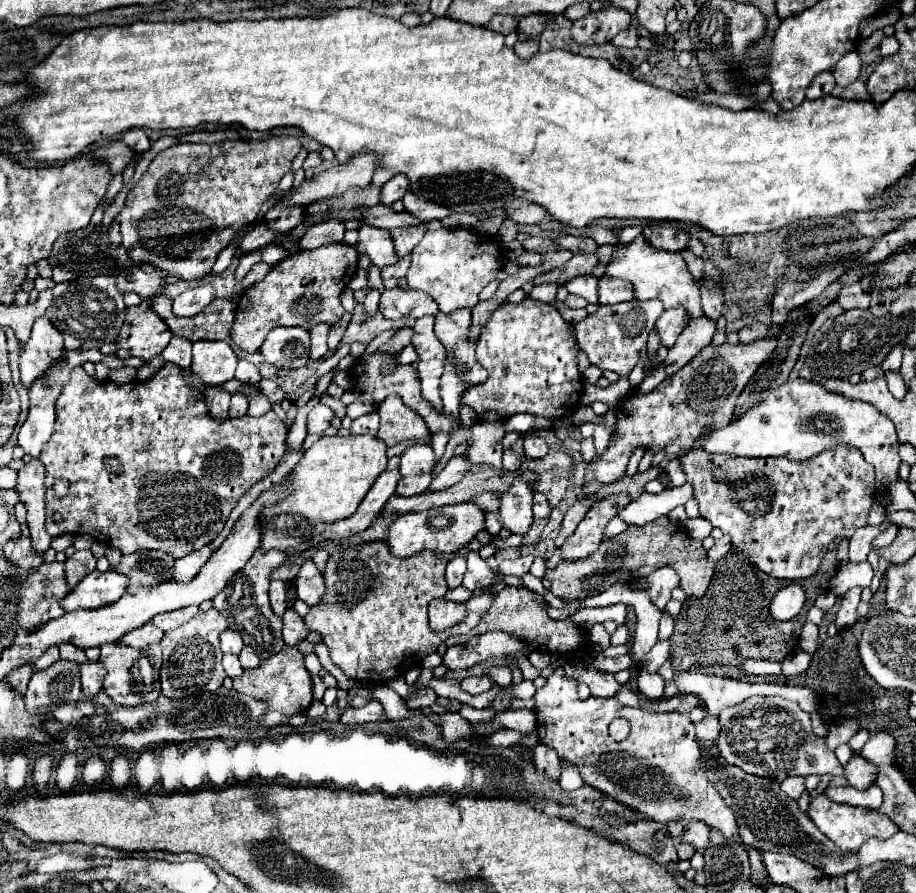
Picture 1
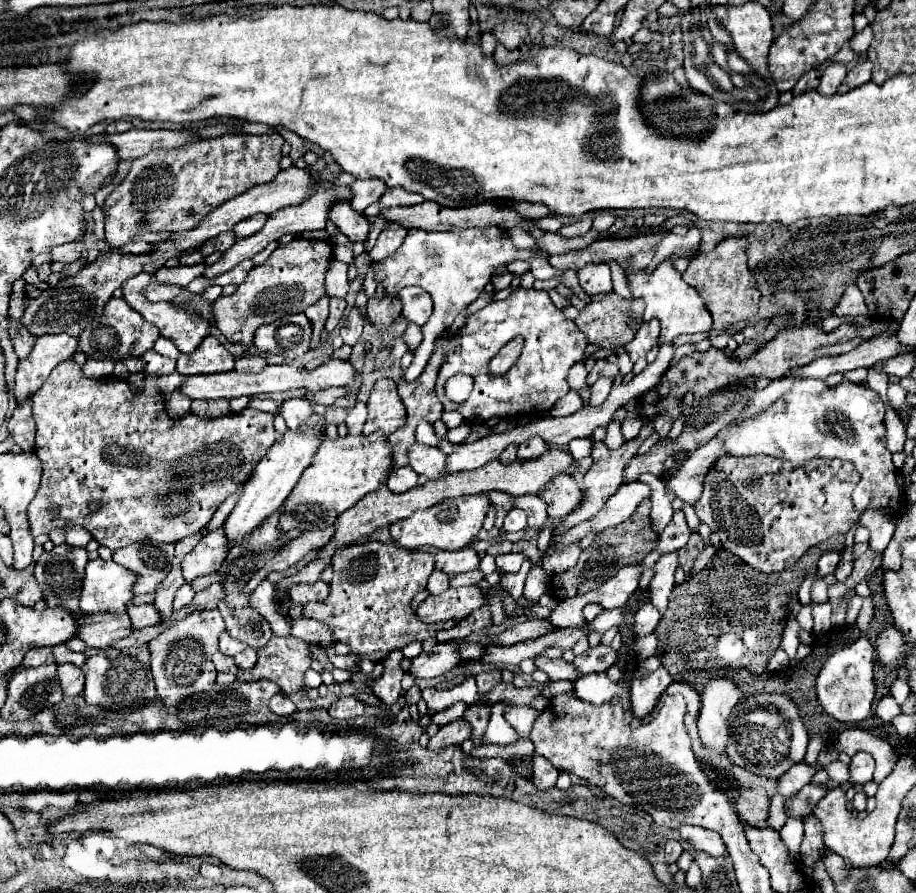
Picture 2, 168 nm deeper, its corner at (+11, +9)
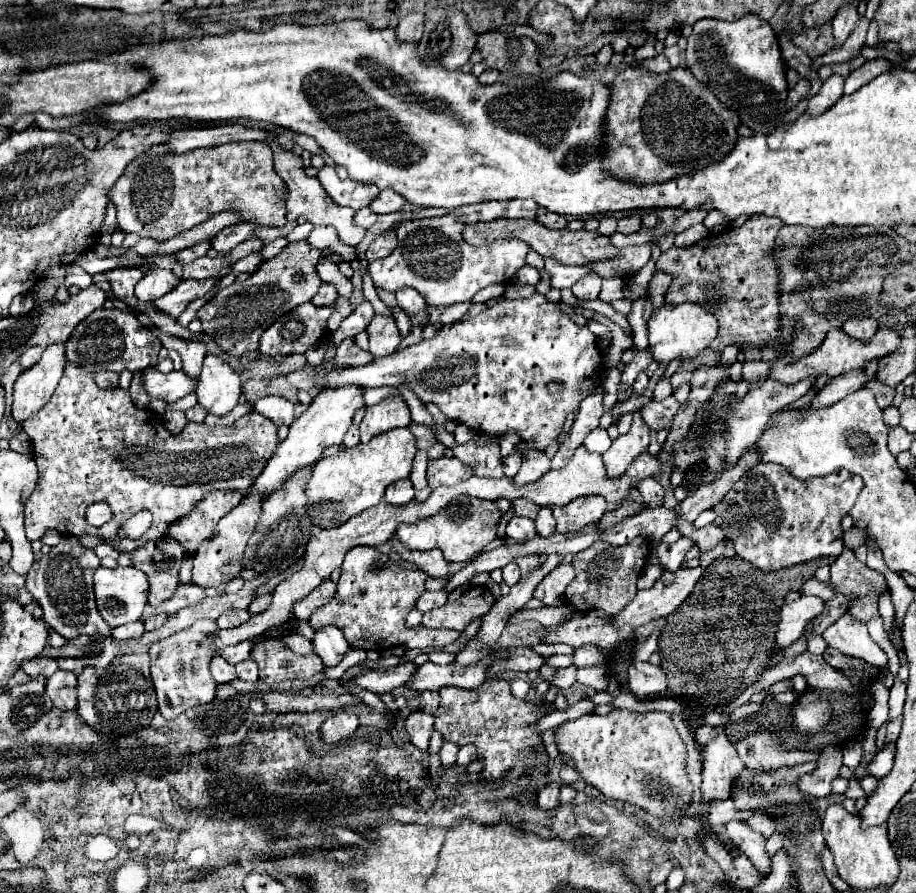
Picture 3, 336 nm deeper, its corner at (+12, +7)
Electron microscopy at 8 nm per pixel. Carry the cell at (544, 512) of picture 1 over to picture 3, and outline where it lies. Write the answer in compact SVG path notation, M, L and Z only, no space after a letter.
M543 506L535 518L535 528L539 536L551 536L555 532L555 518L549 506Z

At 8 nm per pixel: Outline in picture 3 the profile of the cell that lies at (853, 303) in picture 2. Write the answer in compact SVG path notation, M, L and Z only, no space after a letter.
M851 318L843 324L843 332L849 336L855 336L857 340L869 340L875 334L875 328L879 326L879 322L875 318Z

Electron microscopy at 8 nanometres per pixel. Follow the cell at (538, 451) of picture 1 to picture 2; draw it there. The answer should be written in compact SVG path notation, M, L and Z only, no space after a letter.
M534 436L518 446L518 460L540 458L540 454L546 454L546 452L548 452L548 444L540 436Z

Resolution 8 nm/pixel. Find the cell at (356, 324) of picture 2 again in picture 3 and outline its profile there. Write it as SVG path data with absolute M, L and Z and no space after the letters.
M349 338L349 340L343 340L339 344L337 354L335 354L335 364L339 364L339 366L347 366L347 364L355 366L355 364L367 364L367 362L373 360L371 352L365 352L365 350L361 350L357 346L355 348L347 348L347 342L353 342L353 340Z

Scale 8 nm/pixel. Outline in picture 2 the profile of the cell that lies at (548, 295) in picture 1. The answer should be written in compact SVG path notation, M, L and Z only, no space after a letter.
M496 226L484 228L484 230L462 230L462 232L426 232L426 230L408 230L404 244L388 258L384 258L380 264L376 262L372 272L378 284L384 286L386 294L396 294L404 286L420 286L424 288L432 300L434 300L434 314L432 318L422 326L424 340L414 350L414 360L410 368L406 370L404 378L406 382L416 380L422 370L426 368L428 358L432 356L436 338L442 336L442 332L452 326L456 314L466 308L470 302L474 302L484 290L484 286L492 278L492 270L498 266L506 266L514 260L528 260L530 271L536 280L548 280L554 276L560 276L562 272L552 267L548 260L536 258L530 250L516 248L508 236L506 230L498 230Z

